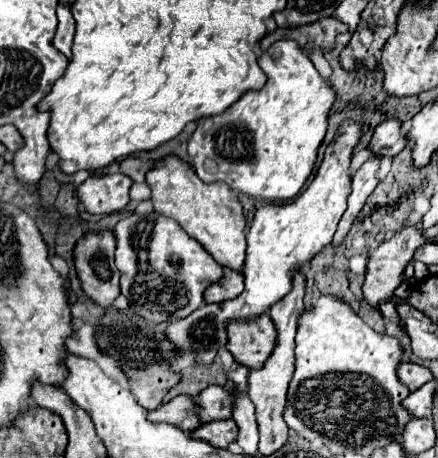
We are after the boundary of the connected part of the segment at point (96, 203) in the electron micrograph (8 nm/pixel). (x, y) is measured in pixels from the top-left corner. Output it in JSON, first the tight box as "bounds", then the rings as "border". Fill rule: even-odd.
{"bounds":[77,174,133,214],"border":[[[97,174],[89,176],[77,190],[79,200],[91,214],[119,212],[129,202],[129,188],[133,180],[125,174]]]}

